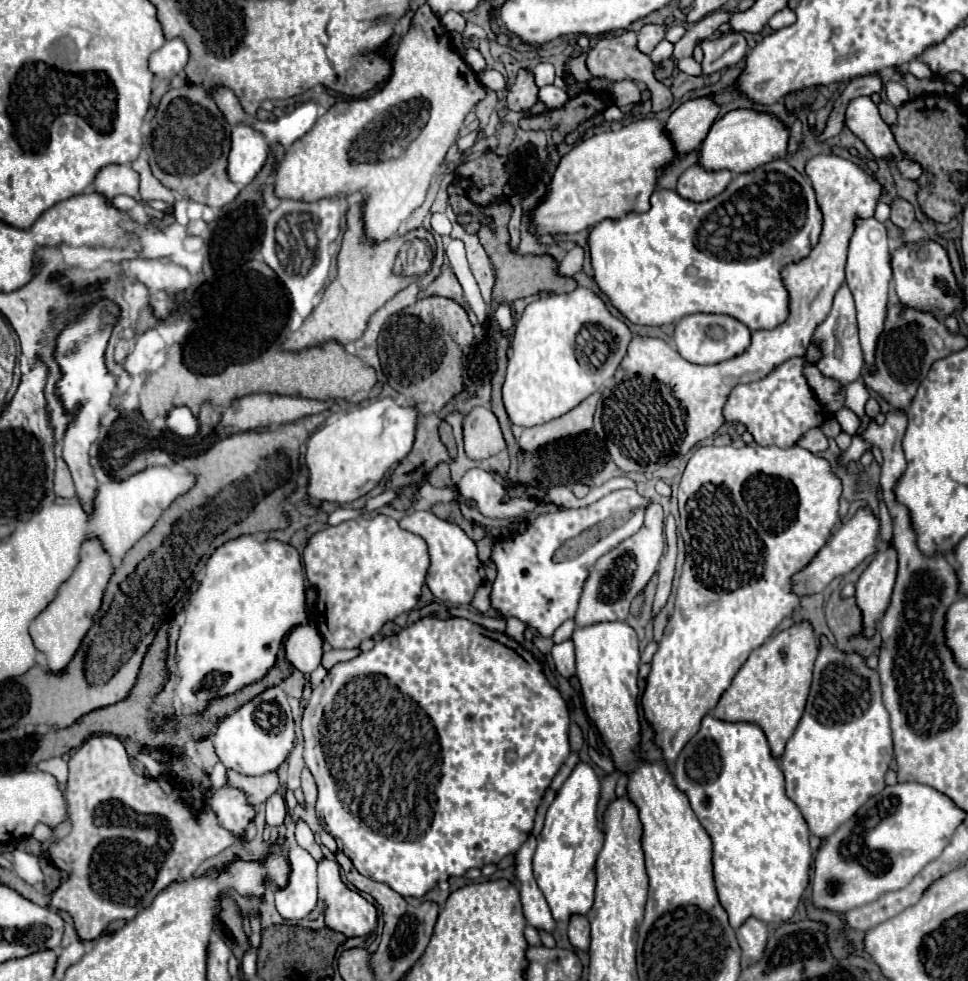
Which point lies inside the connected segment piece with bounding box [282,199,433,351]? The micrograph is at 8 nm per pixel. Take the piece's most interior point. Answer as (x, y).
(366, 280)

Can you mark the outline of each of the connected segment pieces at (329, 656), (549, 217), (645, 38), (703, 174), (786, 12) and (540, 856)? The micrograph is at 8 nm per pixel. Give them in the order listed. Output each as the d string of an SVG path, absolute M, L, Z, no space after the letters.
M332 649L328 653L324 653L322 657L322 665L326 669L332 669L336 663L342 663L342 661L350 661L354 659L356 655L360 655L362 651L360 649Z
M640 119L584 139L556 165L546 195L528 213L528 231L536 237L572 235L604 219L618 221L628 213L644 213L650 209L648 199L654 191L656 177L674 159L676 153L670 139L656 119Z
M644 25L642 31L638 33L638 49L644 55L650 55L654 47L664 39L664 29L660 25Z
M702 165L688 167L680 177L676 191L684 199L690 201L708 201L710 197L716 197L726 189L726 185L732 181L732 171L720 169L720 171L708 171Z
M782 9L782 11L778 11L778 13L774 13L772 15L772 19L768 21L768 25L772 27L772 29L782 29L782 27L786 27L786 25L792 25L794 23L794 11L792 9Z
M578 763L572 775L560 787L552 801L544 829L536 837L538 847L534 853L534 877L544 893L552 917L556 923L568 923L572 915L586 915L594 903L594 863L602 849L604 833L596 821L596 805L600 795L600 781L594 769L586 763Z

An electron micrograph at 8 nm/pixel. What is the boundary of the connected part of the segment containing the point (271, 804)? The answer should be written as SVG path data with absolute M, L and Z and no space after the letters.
M278 793L268 797L268 801L266 801L266 823L270 827L280 827L280 825L284 825L286 815L288 815L288 809L286 809L284 797Z

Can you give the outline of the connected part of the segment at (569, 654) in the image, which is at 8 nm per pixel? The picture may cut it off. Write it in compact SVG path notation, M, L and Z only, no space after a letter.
M570 639L552 647L552 659L554 659L556 671L564 679L570 679L574 675L574 645Z

